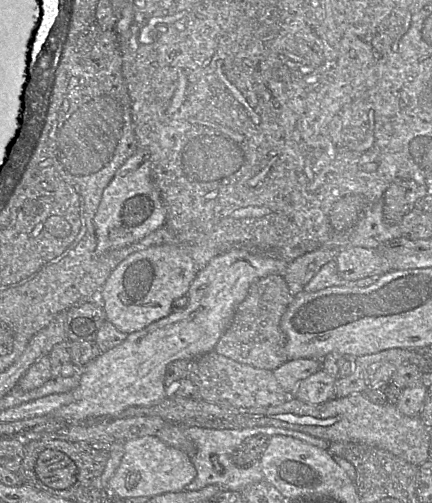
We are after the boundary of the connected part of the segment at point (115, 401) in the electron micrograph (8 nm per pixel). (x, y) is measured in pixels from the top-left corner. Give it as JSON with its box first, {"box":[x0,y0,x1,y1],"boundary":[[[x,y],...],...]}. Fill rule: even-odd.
{"box":[47,248,288,423],"boundary":[[[239,248],[214,256],[205,267],[199,269],[192,281],[185,307],[174,309],[168,316],[128,334],[121,344],[101,353],[81,368],[80,383],[71,392],[73,401],[47,416],[67,423],[80,423],[97,417],[116,418],[128,407],[160,402],[171,394],[171,387],[166,387],[164,383],[167,366],[176,360],[192,361],[213,351],[230,326],[251,284],[271,274],[284,276],[288,265],[283,259]]]}

